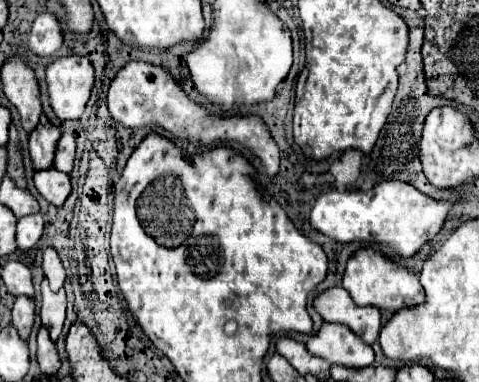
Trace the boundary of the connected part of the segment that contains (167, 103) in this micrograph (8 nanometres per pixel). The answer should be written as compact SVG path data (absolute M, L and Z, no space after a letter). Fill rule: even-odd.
M129 61L111 81L109 93L107 93L107 105L111 117L131 129L139 127L159 127L167 131L175 143L239 143L247 147L255 157L261 159L261 165L265 169L265 175L271 179L279 171L279 147L271 139L265 123L257 115L247 117L219 117L209 113L205 107L193 103L185 91L173 81L173 77L151 63L143 61Z

